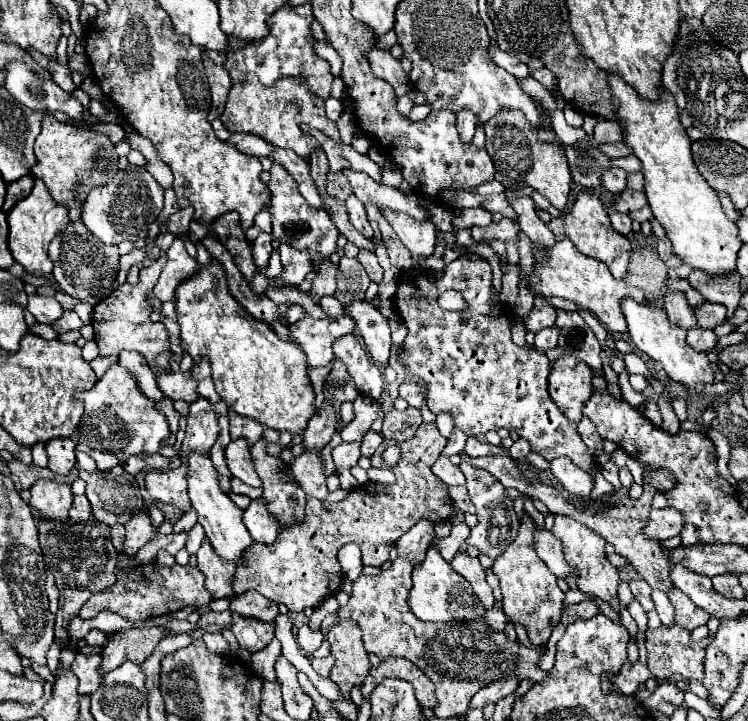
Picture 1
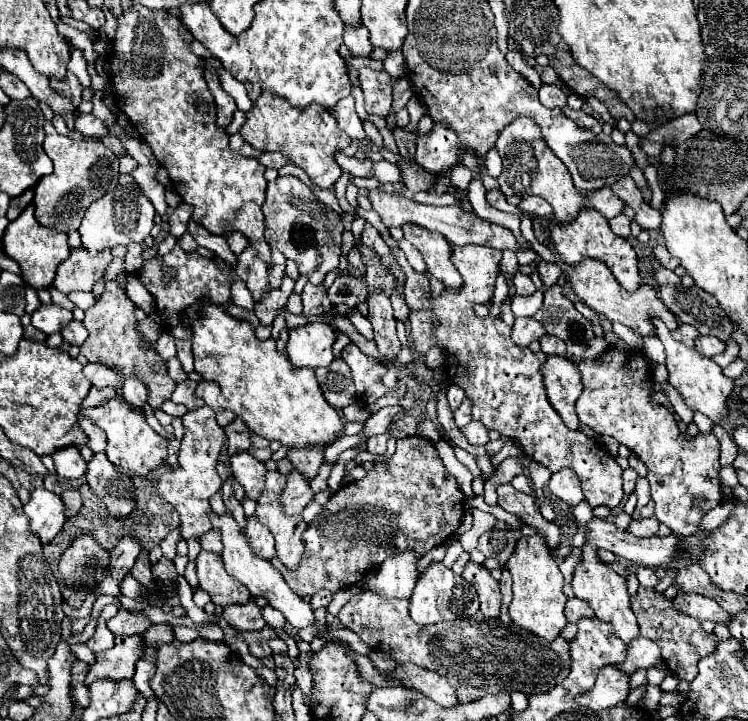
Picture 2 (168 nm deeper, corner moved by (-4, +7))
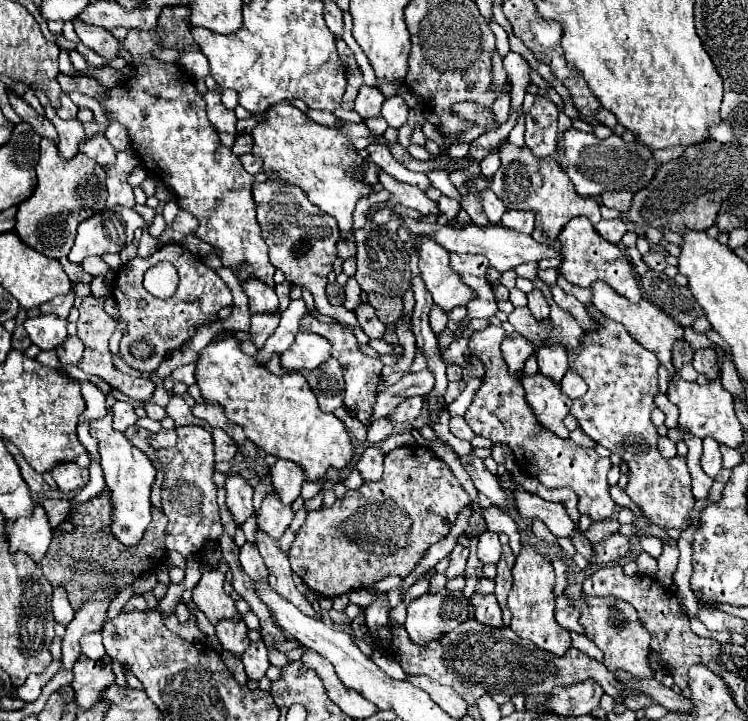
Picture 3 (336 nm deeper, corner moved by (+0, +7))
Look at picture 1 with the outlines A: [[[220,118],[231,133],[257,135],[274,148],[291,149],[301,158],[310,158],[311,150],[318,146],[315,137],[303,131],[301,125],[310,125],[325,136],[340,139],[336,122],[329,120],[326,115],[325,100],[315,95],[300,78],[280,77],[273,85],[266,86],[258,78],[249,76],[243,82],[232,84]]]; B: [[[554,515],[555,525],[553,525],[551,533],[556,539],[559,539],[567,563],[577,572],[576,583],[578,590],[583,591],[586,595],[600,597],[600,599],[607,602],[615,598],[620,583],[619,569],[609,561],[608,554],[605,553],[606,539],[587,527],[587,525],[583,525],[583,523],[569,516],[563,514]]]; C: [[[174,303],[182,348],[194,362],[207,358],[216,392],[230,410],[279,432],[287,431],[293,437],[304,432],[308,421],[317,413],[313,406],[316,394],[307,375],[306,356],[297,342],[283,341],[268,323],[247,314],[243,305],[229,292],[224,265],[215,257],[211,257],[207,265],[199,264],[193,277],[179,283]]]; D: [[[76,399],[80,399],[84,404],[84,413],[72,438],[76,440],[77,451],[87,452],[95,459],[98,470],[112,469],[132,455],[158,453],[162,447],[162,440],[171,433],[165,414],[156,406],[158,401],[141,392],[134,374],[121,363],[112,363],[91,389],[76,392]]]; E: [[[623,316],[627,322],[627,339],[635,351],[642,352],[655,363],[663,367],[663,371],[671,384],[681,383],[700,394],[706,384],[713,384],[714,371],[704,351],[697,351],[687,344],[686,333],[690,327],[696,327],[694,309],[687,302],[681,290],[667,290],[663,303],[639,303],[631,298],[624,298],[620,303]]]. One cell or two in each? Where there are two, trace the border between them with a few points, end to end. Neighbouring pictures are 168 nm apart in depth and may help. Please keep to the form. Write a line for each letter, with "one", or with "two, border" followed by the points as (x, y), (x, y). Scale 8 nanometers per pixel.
A: one
B: one
C: one
D: two, border (76, 444), (82, 443), (94, 449), (110, 451), (121, 462)
E: two, border (662, 304), (667, 317), (686, 330)

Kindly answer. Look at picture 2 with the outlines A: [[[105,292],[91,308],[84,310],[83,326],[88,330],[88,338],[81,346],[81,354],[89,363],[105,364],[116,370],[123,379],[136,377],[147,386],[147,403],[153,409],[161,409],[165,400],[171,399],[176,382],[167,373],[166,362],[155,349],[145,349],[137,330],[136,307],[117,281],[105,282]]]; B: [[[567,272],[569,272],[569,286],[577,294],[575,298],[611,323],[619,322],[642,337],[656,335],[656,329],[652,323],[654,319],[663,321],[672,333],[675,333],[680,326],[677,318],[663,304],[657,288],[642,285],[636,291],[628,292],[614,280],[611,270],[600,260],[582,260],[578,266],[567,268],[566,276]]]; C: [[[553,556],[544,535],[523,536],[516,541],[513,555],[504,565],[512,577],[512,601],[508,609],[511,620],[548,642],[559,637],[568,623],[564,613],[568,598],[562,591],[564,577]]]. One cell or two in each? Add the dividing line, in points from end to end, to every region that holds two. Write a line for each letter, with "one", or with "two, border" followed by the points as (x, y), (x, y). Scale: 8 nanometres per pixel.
A: one
B: one
C: one

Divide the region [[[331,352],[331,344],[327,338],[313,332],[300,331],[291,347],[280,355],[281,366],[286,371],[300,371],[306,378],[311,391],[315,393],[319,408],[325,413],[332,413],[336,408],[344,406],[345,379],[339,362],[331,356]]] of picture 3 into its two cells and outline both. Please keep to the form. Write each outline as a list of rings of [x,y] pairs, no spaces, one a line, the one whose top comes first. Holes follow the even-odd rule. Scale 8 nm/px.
[[[300,331],[288,350],[280,355],[281,366],[286,371],[307,371],[320,368],[332,358],[331,344],[327,338],[313,332]]]
[[[329,358],[320,368],[302,371],[311,391],[315,393],[322,412],[332,413],[344,406],[345,379],[336,358]]]

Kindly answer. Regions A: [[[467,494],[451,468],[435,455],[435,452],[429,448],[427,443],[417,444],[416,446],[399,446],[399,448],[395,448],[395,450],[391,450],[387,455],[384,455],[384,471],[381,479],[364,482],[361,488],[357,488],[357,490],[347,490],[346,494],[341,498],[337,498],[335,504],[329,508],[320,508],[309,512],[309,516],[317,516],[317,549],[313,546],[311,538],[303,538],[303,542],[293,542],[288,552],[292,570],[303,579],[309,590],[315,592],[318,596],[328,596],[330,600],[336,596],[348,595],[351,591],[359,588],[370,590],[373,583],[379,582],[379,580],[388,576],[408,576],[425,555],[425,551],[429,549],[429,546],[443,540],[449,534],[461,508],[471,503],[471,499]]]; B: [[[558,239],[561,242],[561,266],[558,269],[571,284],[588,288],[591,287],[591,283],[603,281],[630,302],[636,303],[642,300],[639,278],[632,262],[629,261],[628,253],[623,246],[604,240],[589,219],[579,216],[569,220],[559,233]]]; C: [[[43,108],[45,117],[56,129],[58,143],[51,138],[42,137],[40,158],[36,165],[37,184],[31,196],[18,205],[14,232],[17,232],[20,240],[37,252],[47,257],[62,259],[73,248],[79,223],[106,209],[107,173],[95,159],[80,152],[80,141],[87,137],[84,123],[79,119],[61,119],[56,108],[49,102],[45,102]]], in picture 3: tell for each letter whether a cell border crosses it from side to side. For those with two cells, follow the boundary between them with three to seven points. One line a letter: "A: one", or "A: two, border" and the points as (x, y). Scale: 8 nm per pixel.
A: one
B: one
C: two, border (57, 143), (59, 154), (63, 158), (69, 159), (79, 152)

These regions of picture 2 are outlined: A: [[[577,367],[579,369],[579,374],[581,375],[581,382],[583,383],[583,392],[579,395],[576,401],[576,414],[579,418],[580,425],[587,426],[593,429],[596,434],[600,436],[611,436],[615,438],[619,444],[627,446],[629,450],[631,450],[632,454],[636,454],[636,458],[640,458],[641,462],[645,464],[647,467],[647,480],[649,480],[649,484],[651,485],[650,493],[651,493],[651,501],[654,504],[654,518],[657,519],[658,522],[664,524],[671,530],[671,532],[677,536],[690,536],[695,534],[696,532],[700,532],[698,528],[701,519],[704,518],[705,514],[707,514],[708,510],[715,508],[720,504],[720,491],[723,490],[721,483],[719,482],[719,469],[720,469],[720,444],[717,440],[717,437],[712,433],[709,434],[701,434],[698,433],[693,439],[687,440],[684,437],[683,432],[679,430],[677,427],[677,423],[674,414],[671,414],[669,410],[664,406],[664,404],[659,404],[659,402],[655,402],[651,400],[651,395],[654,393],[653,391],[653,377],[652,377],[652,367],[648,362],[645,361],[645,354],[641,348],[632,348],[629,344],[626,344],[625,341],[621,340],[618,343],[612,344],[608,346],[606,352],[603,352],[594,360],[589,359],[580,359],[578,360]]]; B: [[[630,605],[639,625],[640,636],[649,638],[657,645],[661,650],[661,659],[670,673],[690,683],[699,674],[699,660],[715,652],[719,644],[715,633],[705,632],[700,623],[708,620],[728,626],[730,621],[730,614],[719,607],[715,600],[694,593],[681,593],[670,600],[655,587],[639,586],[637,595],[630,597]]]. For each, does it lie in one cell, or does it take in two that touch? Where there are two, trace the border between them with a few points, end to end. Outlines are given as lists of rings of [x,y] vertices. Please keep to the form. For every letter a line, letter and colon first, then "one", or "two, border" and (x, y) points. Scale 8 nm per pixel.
A: one
B: two, border (673, 600), (672, 603), (684, 614), (695, 618), (699, 623)

